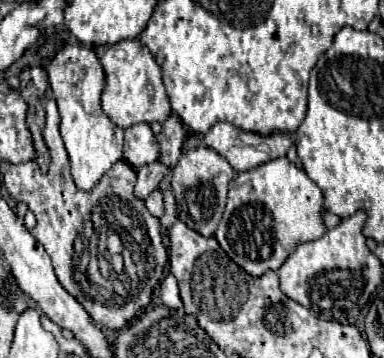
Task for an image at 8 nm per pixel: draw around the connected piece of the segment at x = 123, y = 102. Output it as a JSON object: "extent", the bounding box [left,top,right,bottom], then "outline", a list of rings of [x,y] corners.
{"extent":[100,40,172,128],"outline":[[[120,40],[100,56],[100,62],[106,70],[102,108],[120,128],[130,128],[140,122],[164,122],[172,114],[162,82],[162,68],[140,40]]]}

